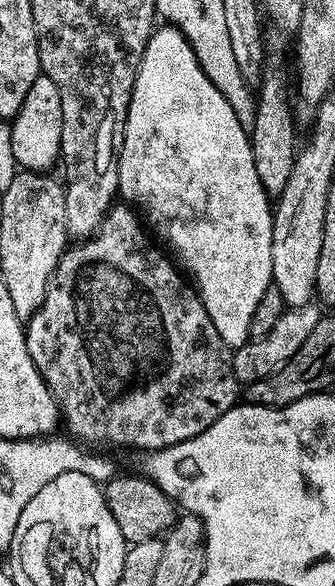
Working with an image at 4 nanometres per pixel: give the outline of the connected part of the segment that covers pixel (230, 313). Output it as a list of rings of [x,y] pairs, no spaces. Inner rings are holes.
[[[157,26],[144,50],[120,146],[118,185],[119,198],[142,212],[157,240],[165,239],[176,250],[175,258],[190,276],[206,313],[210,313],[210,321],[214,321],[214,329],[218,329],[218,337],[233,349],[248,342],[254,308],[262,301],[262,293],[273,286],[274,207],[258,179],[258,169],[254,169],[249,132],[238,121],[230,101],[202,73],[194,49],[177,27]]]

